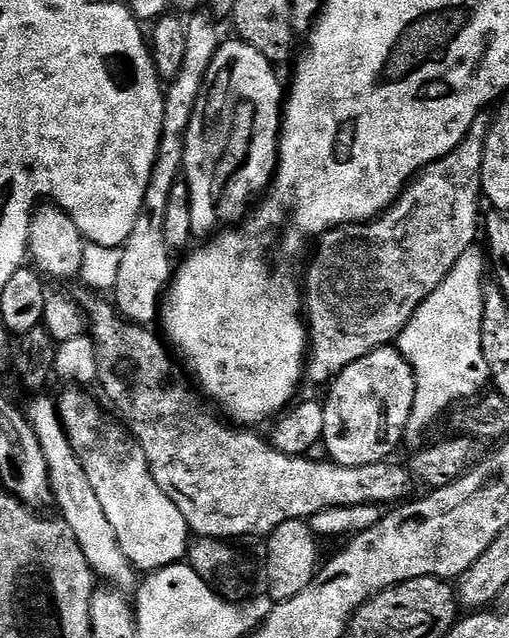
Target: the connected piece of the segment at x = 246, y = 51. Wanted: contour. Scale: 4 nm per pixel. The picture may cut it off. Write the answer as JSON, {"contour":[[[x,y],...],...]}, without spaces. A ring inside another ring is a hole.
{"contour":[[[222,41],[218,45],[211,60],[211,68],[207,68],[199,100],[195,100],[191,124],[187,124],[183,181],[189,185],[191,200],[189,228],[201,240],[208,239],[222,228],[240,223],[246,217],[244,214],[249,201],[272,183],[277,168],[277,148],[283,117],[283,82],[281,86],[276,72],[273,71],[276,70],[274,63],[266,60],[261,52],[255,52],[255,48],[251,48],[251,44],[246,42],[232,41]]]}

